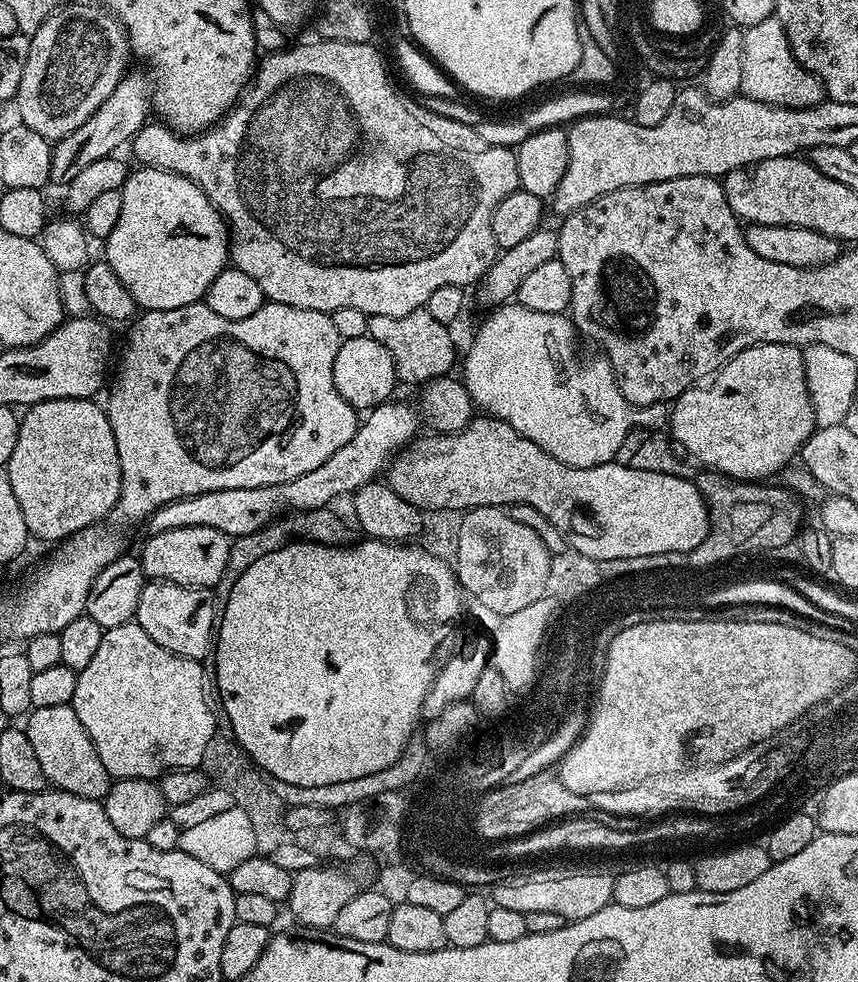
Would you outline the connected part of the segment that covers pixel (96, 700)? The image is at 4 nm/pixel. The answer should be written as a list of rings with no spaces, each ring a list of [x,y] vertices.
[[[135,622],[114,626],[104,629],[104,637],[98,650],[94,653],[93,660],[76,674],[76,685],[74,686],[74,698],[72,699],[72,709],[74,714],[78,714],[78,722],[86,726],[86,734],[90,734],[90,742],[94,742],[94,750],[98,750],[98,758],[102,758],[102,766],[106,766],[109,777],[118,780],[152,780],[159,778],[164,772],[172,768],[196,768],[202,765],[202,754],[205,747],[209,745],[213,736],[217,735],[216,713],[213,706],[208,705],[208,692],[204,689],[204,667],[199,660],[182,658],[154,642],[146,630]]]

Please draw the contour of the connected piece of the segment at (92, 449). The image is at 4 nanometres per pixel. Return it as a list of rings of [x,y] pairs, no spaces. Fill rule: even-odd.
[[[95,399],[87,400],[43,400],[31,405],[27,409],[28,413],[20,416],[20,429],[18,430],[18,442],[14,446],[14,454],[10,454],[6,465],[10,474],[10,486],[14,490],[14,495],[18,498],[18,506],[22,506],[22,518],[26,518],[29,537],[40,540],[56,540],[63,542],[75,532],[80,532],[86,526],[101,523],[111,513],[113,506],[118,502],[120,491],[122,490],[122,470],[118,462],[118,446],[114,438],[114,430],[110,430],[108,413],[103,407],[96,405]]]

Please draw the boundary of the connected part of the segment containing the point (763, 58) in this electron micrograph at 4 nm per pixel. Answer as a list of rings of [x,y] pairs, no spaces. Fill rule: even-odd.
[[[770,15],[762,22],[743,29],[742,86],[740,92],[758,102],[777,104],[783,108],[809,108],[825,99],[824,88],[812,73],[794,58],[783,26]]]

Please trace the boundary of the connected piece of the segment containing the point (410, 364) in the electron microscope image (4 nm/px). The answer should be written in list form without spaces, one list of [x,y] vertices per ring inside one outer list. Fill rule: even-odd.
[[[424,307],[405,316],[369,316],[368,335],[373,336],[394,358],[394,370],[401,385],[423,386],[439,376],[447,376],[453,371],[452,363],[457,363],[456,344],[452,341],[449,325],[436,321]]]

